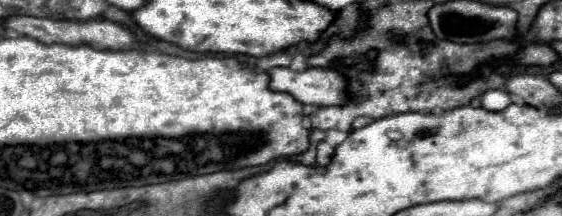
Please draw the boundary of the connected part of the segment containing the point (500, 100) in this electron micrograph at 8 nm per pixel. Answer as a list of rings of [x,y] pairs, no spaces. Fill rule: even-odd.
[[[487,90],[481,96],[481,106],[489,108],[491,112],[501,112],[501,108],[507,108],[511,104],[511,98],[505,90]]]

